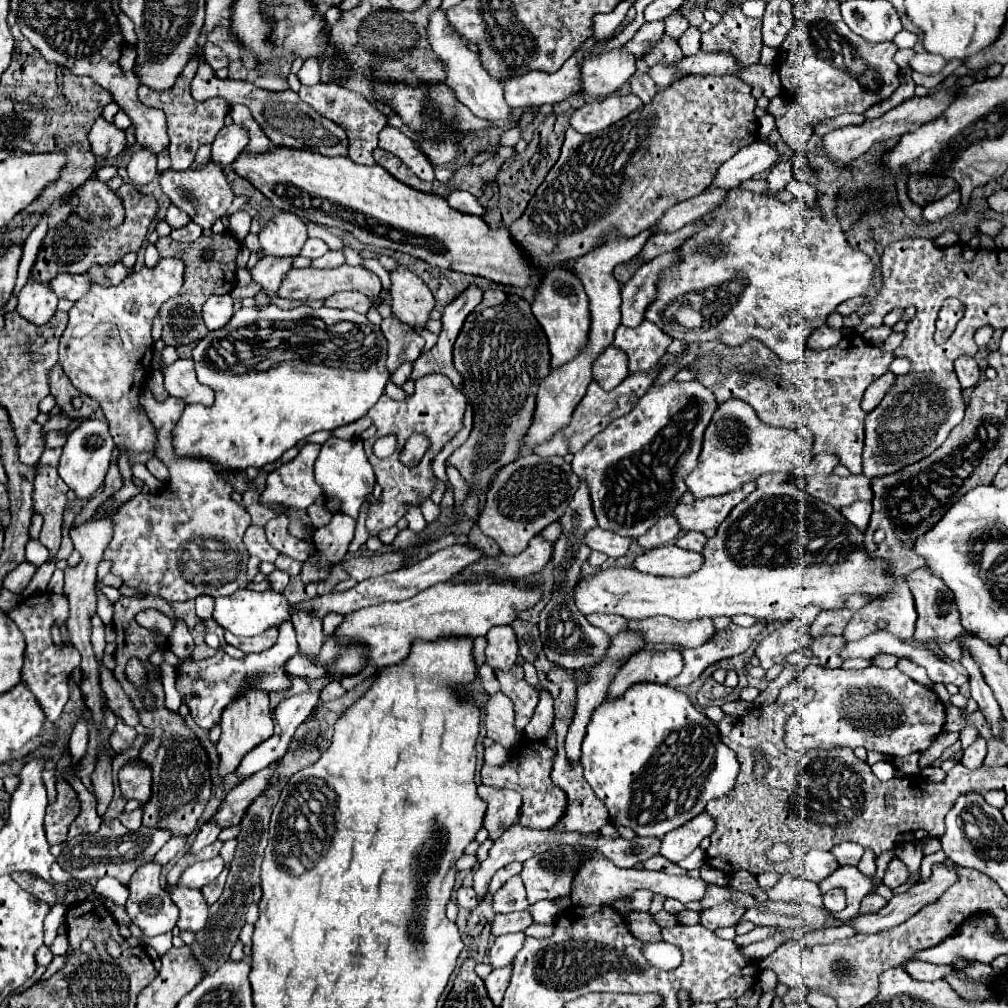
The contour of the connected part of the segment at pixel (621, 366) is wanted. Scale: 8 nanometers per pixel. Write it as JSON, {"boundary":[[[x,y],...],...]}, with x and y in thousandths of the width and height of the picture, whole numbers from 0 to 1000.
{"boundary":[[[603,343],[587,361],[587,377],[599,387],[611,385],[623,373],[623,355],[617,347]]]}

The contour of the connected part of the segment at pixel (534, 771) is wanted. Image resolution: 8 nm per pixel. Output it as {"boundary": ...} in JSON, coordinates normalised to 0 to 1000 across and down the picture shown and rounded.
{"boundary":[[[516,734],[514,742],[510,742],[510,744],[514,744],[514,746],[508,746],[508,752],[502,758],[498,758],[498,760],[480,758],[478,760],[478,764],[476,764],[478,778],[490,778],[492,782],[506,782],[518,790],[518,806],[514,812],[516,819],[534,821],[534,823],[550,821],[550,817],[554,817],[554,813],[558,813],[558,806],[562,806],[562,786],[558,786],[558,782],[554,782],[546,774],[550,748],[546,746],[546,742],[542,742],[542,734],[540,736]]]}

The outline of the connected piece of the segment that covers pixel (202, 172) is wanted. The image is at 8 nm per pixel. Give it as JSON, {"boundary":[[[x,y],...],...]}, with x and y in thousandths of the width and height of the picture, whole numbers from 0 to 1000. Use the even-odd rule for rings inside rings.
{"boundary":[[[206,161],[198,167],[187,167],[183,171],[173,171],[171,167],[167,167],[159,173],[159,185],[161,190],[169,196],[169,200],[175,206],[183,208],[188,214],[188,218],[200,224],[202,228],[210,226],[210,222],[224,212],[224,208],[232,198],[232,192],[220,173],[220,167],[216,167],[216,163],[212,161]]]}

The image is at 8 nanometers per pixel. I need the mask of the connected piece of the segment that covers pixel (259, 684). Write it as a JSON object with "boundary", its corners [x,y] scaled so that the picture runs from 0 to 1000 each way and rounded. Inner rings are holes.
{"boundary":[[[282,616],[278,620],[278,631],[274,639],[258,649],[246,649],[242,653],[228,653],[222,645],[216,645],[212,651],[202,655],[185,655],[175,663],[175,683],[181,690],[181,696],[187,700],[190,712],[196,716],[200,724],[208,724],[212,718],[218,716],[220,706],[232,696],[240,687],[246,685],[262,685],[264,688],[270,687],[284,687],[288,685],[288,673],[284,667],[284,657],[292,651],[294,627],[290,616]]]}

